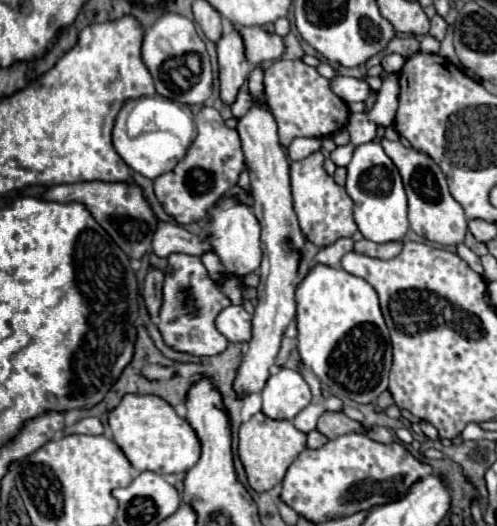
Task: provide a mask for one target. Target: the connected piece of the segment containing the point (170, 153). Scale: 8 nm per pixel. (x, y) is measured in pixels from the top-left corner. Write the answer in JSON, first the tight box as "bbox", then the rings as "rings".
{"bbox":[112,101,186,179],"rings":[[[136,101],[124,103],[116,117],[112,143],[118,155],[140,175],[156,179],[176,167],[176,163],[186,155],[186,147],[174,137],[166,139],[130,139],[126,135],[126,117]]]}

